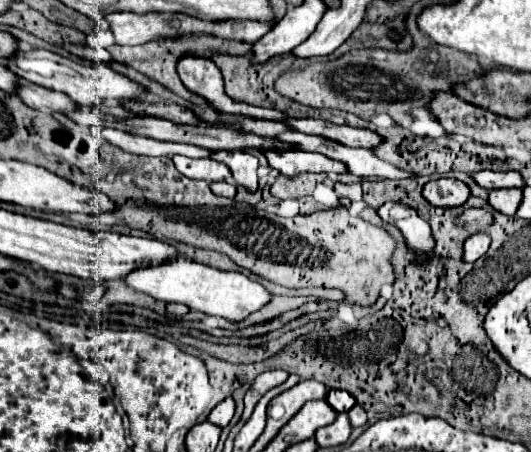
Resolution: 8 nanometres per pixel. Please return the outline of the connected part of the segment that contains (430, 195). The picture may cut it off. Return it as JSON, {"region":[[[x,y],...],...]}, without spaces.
{"region":[[[436,179],[424,185],[422,195],[430,205],[450,209],[464,205],[470,197],[470,189],[458,179]]]}

